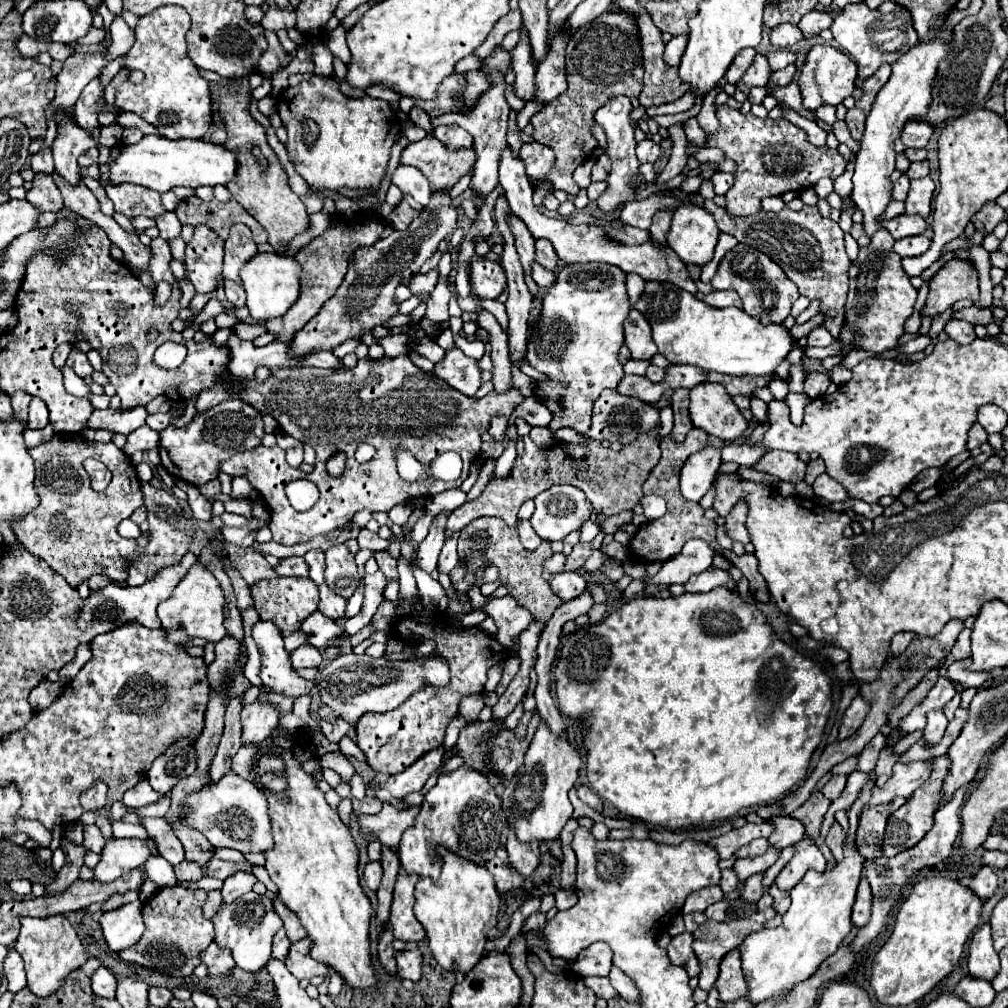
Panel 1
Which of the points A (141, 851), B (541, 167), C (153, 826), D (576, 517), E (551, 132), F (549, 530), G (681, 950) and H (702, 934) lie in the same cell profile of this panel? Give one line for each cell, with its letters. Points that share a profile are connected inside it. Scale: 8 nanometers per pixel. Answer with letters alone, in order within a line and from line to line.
A
B
C
D F
E
G
H

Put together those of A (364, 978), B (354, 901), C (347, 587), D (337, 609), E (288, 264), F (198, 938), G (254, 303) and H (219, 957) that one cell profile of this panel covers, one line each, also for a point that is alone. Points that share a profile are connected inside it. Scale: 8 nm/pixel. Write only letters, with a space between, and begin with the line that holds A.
A B
C
D
E G
F
H

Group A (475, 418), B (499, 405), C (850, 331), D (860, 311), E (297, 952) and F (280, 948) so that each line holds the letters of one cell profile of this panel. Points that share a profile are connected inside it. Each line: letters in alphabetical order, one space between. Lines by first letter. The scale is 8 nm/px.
A B
C D
E
F

